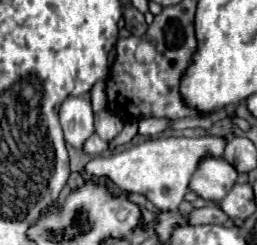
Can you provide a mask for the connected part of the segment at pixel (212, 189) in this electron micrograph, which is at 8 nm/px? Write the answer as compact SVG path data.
M206 155L190 179L190 191L208 201L220 201L236 183L236 169L224 157Z

